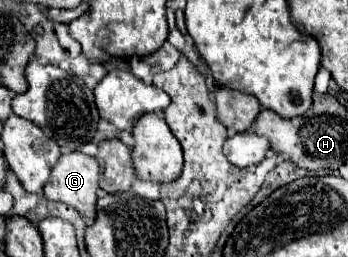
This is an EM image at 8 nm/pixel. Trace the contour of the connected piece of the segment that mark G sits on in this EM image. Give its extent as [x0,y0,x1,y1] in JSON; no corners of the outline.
[44,151,100,219]

